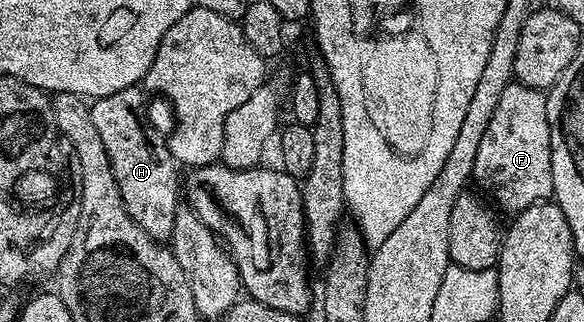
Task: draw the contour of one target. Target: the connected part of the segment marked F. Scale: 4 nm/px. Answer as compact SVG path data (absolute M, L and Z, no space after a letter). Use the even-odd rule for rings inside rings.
M513 80L503 89L499 102L495 104L495 112L491 116L491 124L487 124L487 132L483 132L483 140L479 144L479 152L475 155L475 168L472 181L478 182L509 216L516 216L535 204L546 201L553 192L551 176L551 132L547 120L546 95L540 90L525 86Z

